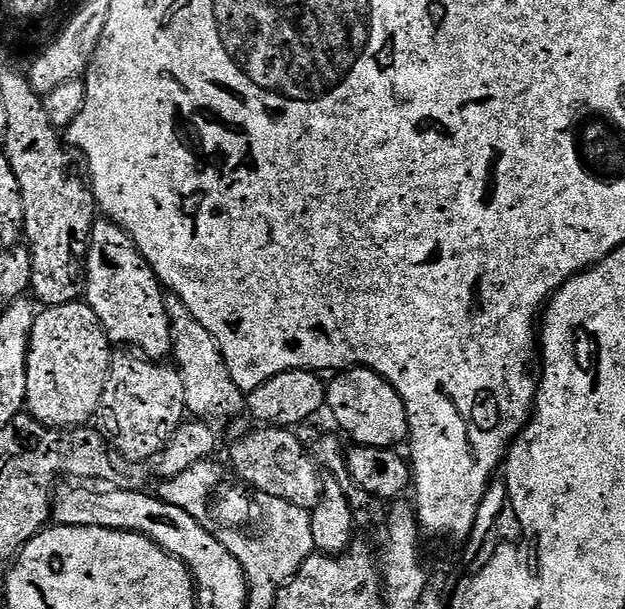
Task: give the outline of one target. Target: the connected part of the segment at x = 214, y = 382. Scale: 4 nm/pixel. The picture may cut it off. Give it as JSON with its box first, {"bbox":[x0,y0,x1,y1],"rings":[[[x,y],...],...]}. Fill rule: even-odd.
{"bbox":[167,295,245,423],"rings":[[[171,295],[167,297],[167,314],[171,320],[171,345],[173,361],[177,366],[181,379],[185,383],[185,403],[187,413],[192,418],[202,419],[208,423],[223,421],[226,417],[235,417],[245,409],[245,394],[233,383],[233,375],[225,363],[225,355],[221,355],[221,347],[197,319],[181,303],[181,299]]]}

